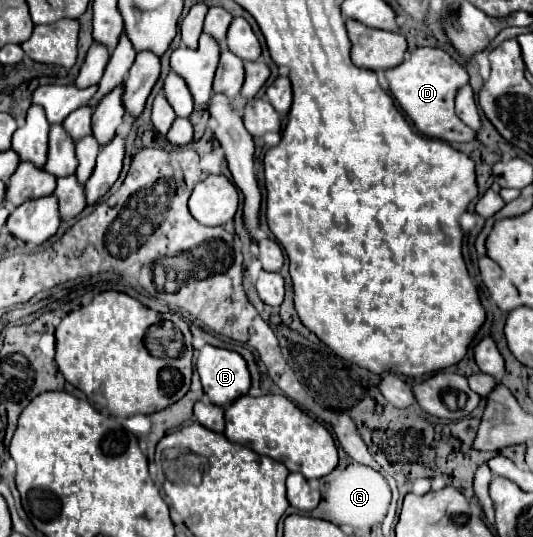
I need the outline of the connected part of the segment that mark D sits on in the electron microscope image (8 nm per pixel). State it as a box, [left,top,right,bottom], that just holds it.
[385,46,477,142]

